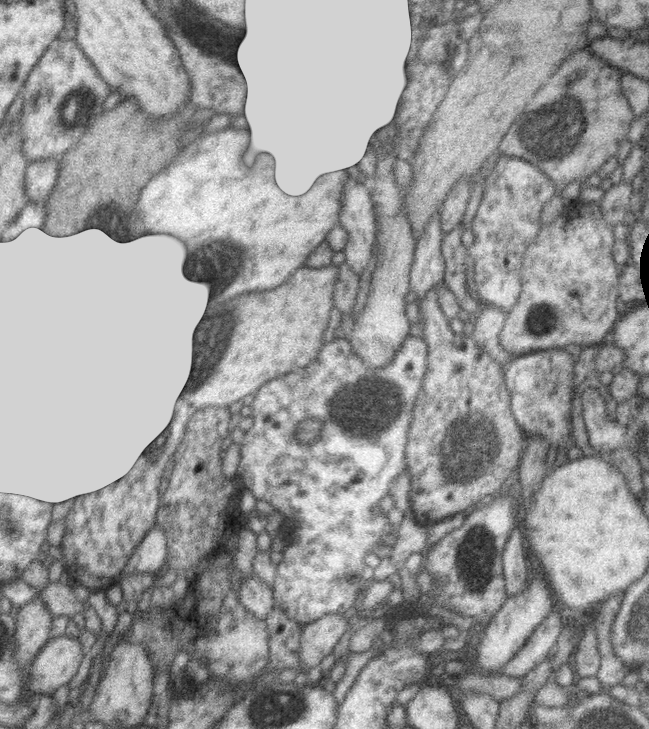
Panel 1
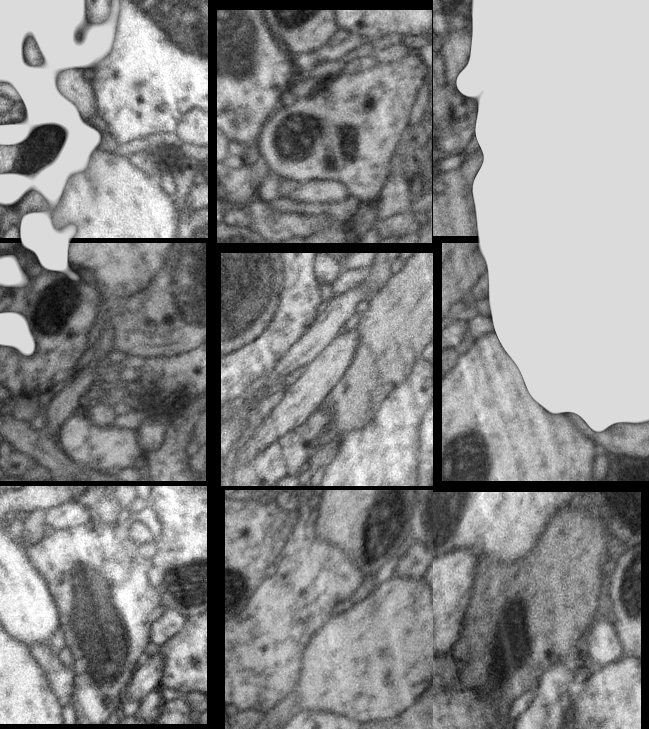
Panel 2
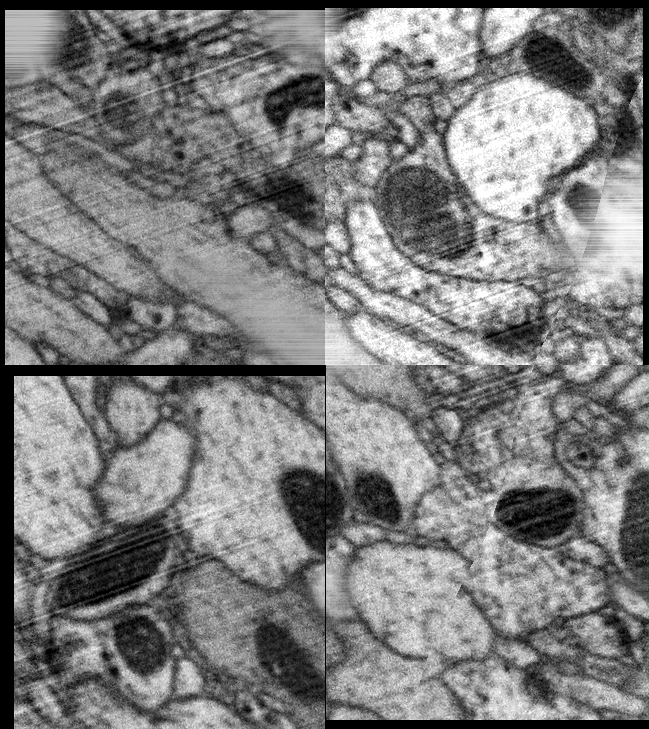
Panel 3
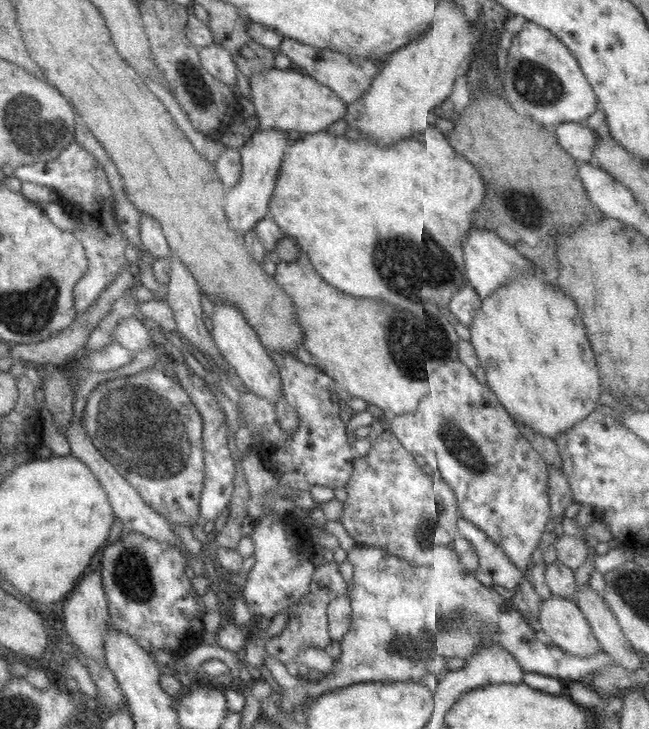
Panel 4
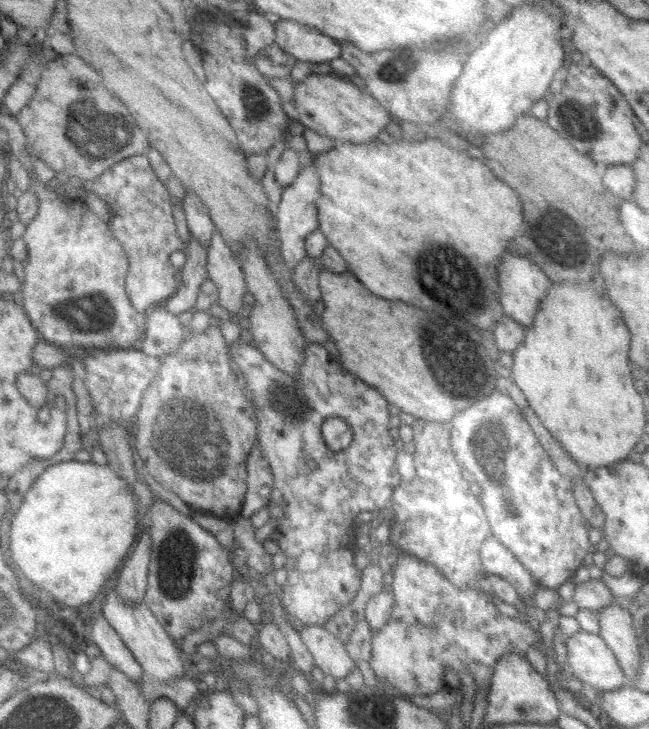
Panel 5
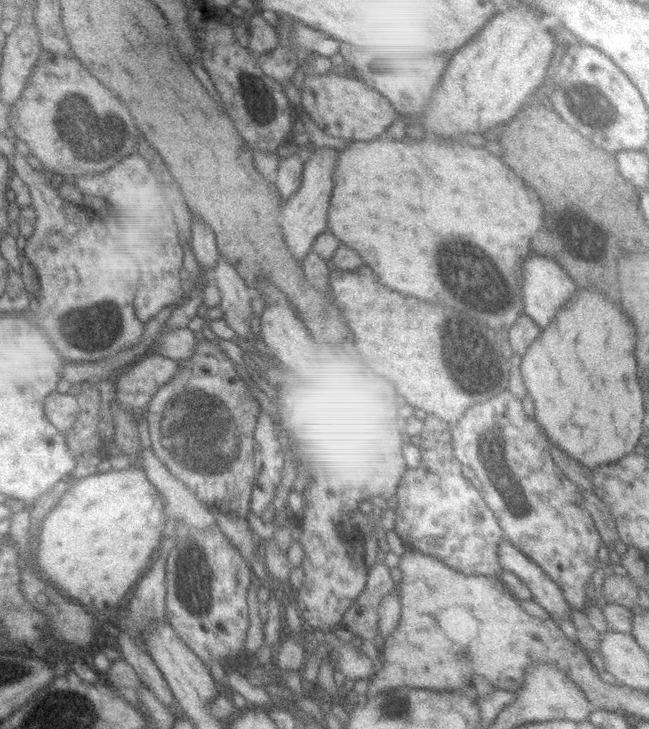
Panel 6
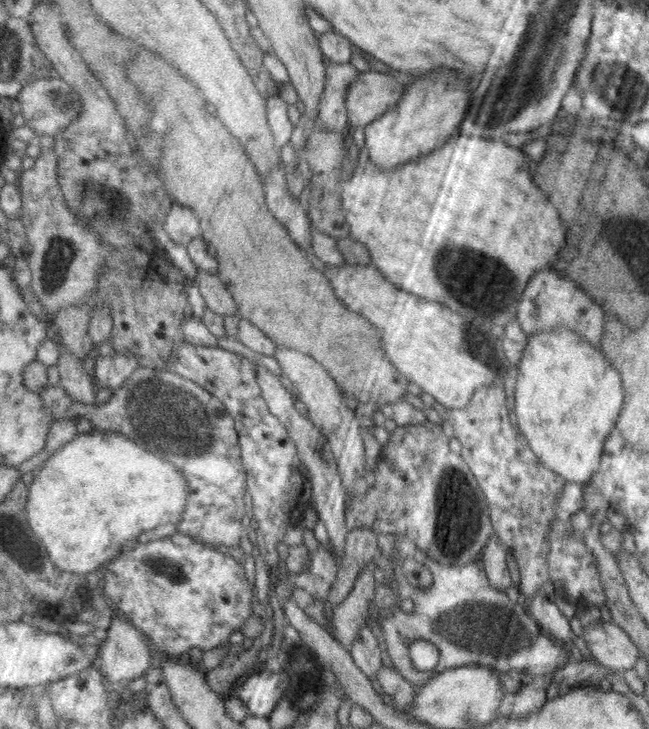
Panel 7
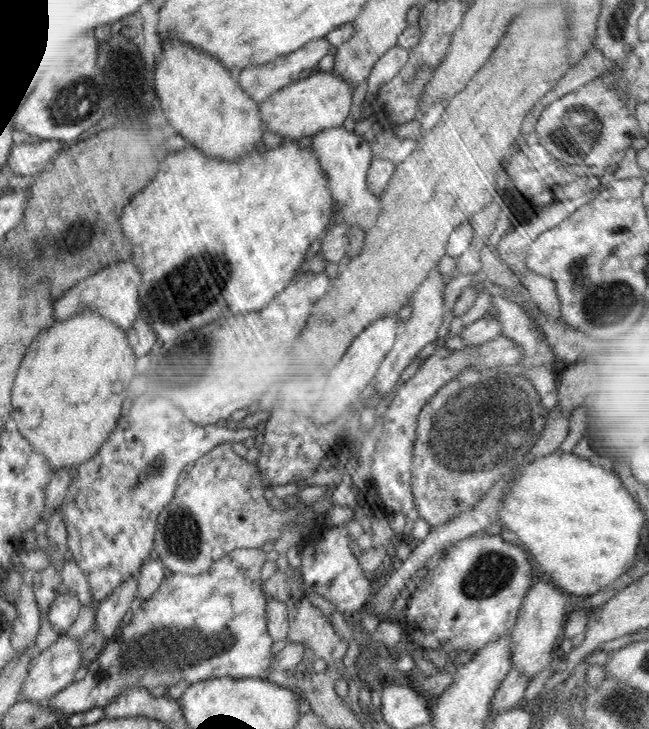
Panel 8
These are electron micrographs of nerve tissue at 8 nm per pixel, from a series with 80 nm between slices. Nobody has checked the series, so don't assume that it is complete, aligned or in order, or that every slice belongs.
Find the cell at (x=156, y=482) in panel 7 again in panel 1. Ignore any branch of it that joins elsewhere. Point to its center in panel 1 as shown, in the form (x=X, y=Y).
(x=582, y=525)

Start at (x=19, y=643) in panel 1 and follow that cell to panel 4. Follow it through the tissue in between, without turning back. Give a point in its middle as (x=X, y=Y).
(x=605, y=628)

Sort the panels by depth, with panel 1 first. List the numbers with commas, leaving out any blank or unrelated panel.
1, 5, 6, 4, 8, 2, 3, 7

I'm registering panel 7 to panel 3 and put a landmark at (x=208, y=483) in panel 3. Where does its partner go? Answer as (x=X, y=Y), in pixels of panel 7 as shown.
(x=436, y=167)

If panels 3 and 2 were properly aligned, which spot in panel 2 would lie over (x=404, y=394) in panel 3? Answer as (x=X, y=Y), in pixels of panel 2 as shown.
(x=322, y=451)

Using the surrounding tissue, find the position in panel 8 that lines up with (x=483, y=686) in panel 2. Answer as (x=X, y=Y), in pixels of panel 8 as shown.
(x=13, y=287)

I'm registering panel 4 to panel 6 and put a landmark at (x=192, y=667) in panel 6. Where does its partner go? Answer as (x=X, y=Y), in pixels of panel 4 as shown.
(x=134, y=648)

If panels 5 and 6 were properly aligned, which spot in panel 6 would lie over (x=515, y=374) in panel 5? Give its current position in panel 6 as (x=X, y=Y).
(x=523, y=369)

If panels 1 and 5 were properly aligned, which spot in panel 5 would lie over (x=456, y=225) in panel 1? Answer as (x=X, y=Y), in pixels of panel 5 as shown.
(x=191, y=224)

